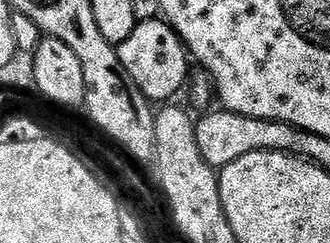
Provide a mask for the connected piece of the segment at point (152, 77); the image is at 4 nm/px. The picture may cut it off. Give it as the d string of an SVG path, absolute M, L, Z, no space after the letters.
M163 17L137 22L134 32L130 32L130 37L127 40L122 40L122 44L116 47L116 51L118 52L118 60L122 60L122 68L126 68L126 76L130 76L130 80L139 88L142 96L146 96L149 102L153 104L171 103L175 99L172 97L184 85L186 85L185 87L189 85L188 62L190 66L190 55L183 40L176 35L174 28L164 21Z

